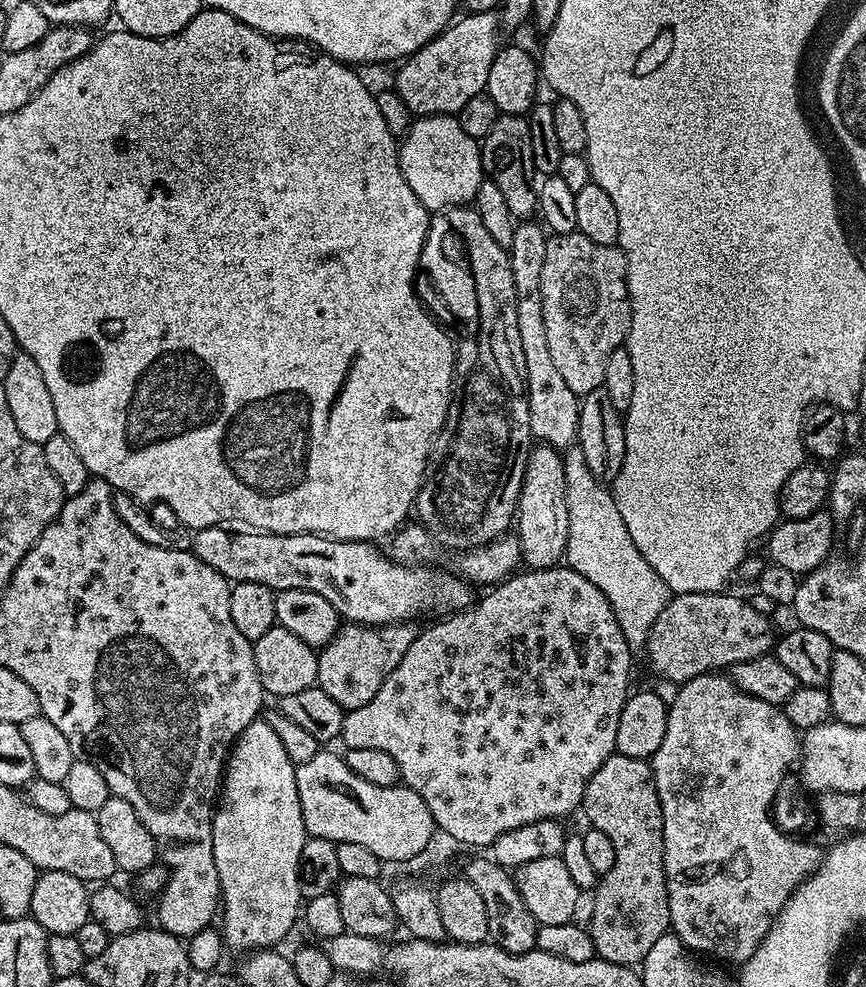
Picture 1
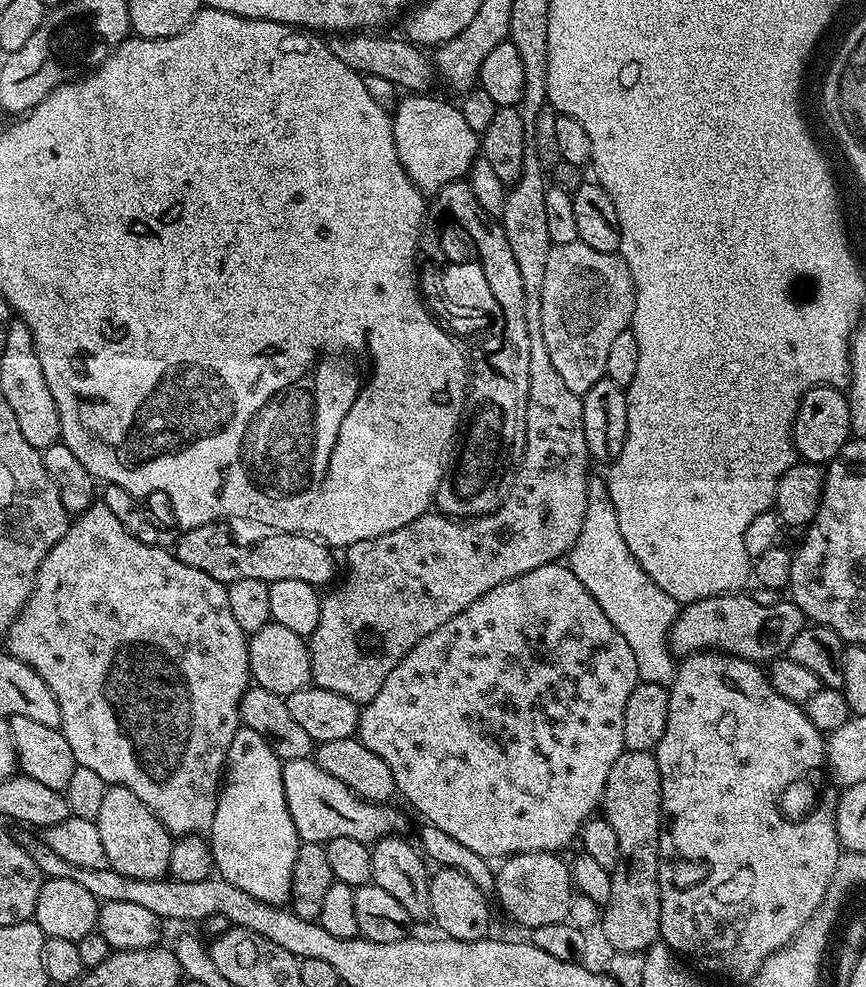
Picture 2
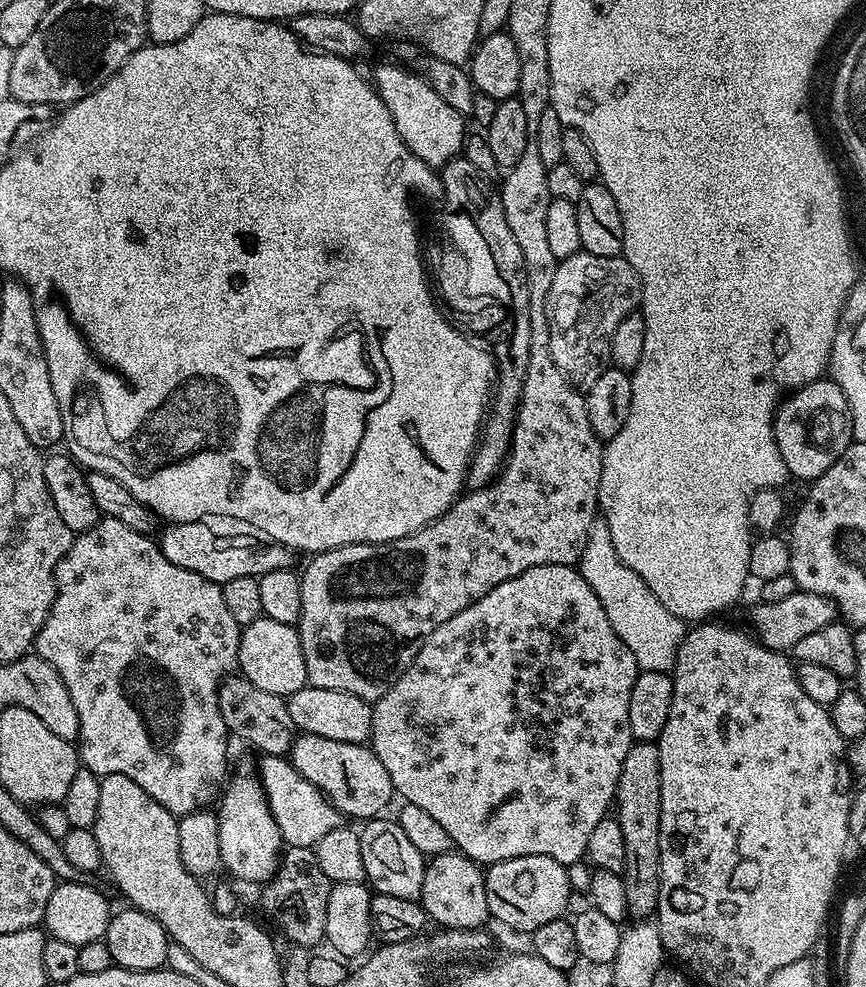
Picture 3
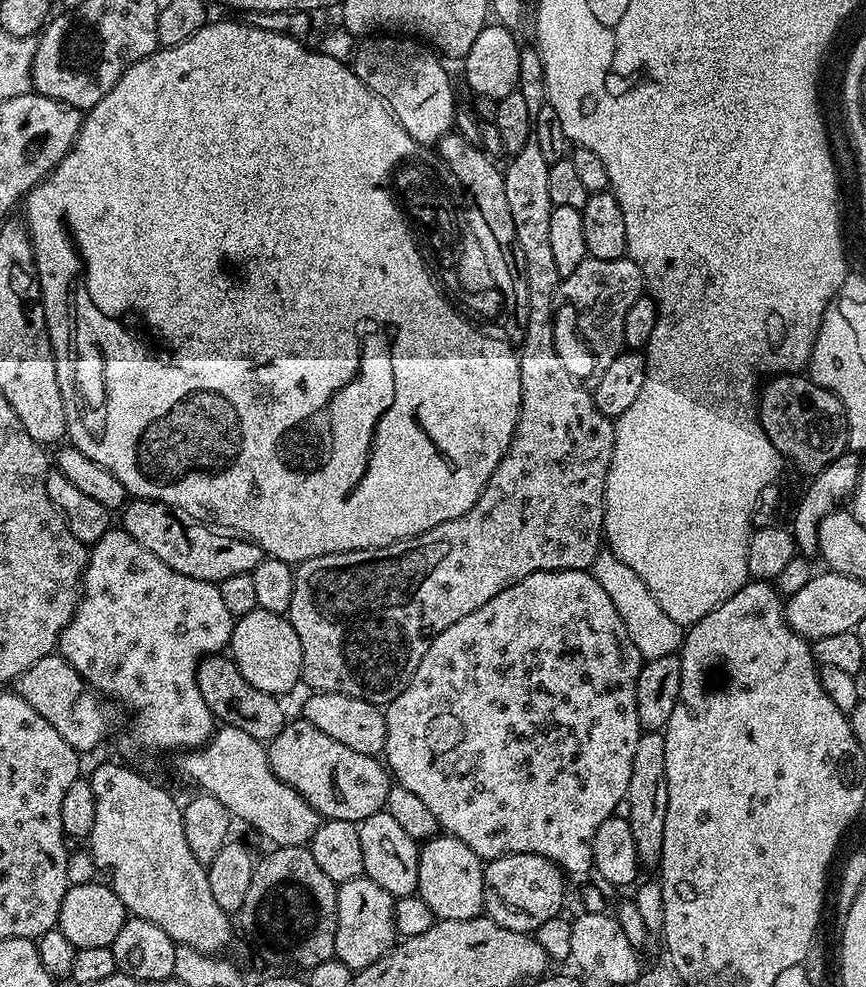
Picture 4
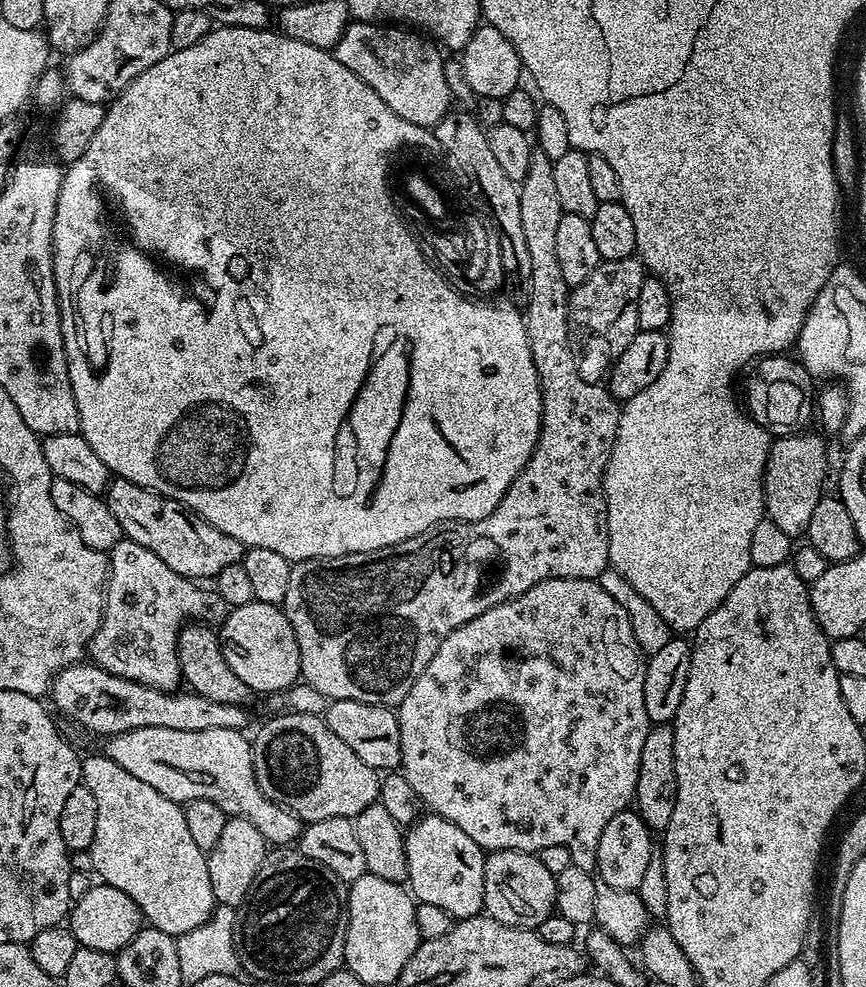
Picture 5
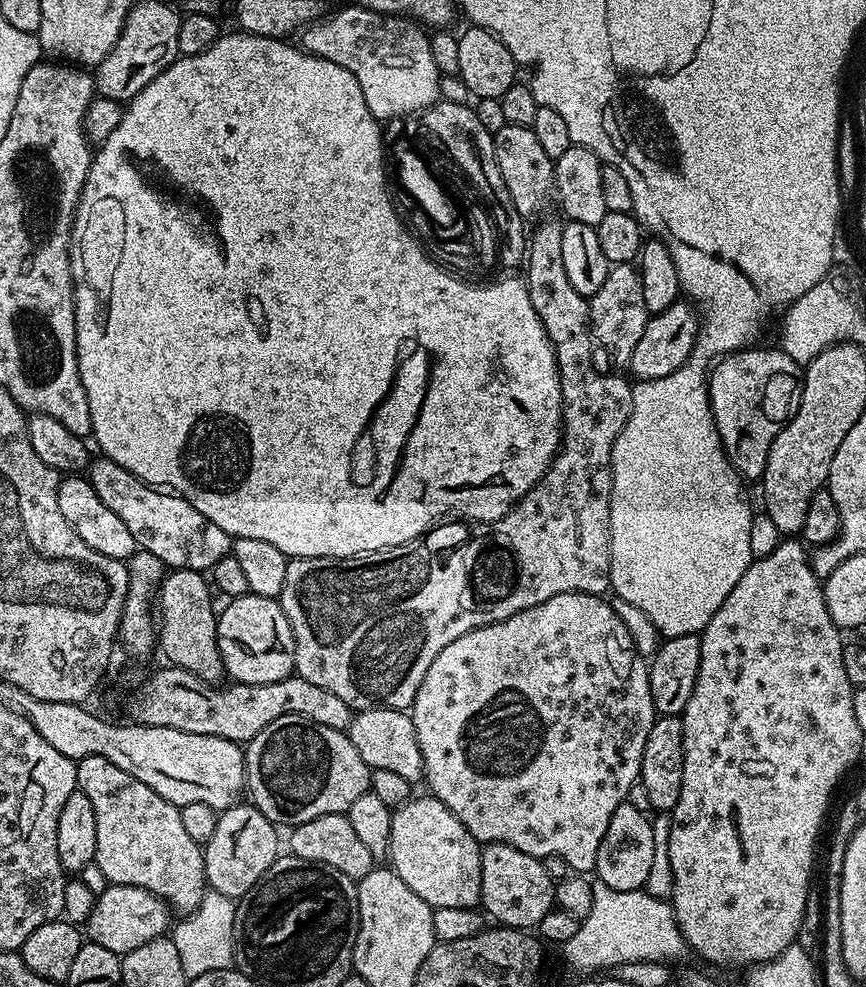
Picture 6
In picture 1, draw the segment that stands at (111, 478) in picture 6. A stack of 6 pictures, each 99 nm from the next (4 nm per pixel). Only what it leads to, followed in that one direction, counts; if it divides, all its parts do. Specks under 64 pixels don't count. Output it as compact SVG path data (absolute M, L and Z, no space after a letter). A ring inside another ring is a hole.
M215 524L209 528L195 529L192 538L192 551L202 562L206 562L210 566L214 566L214 570L221 572L229 582L239 582L245 580L246 582L262 582L262 586L270 586L276 592L285 592L286 590L310 590L314 594L322 594L322 598L326 598L326 602L330 602L330 606L334 606L334 610L339 612L345 621L354 624L395 624L397 622L412 622L417 618L416 615L428 616L431 612L437 612L437 617L443 618L453 612L463 612L464 609L472 607L474 603L473 585L465 580L463 576L457 574L455 571L443 572L440 568L428 568L427 563L424 562L397 562L392 559L391 555L379 552L375 543L366 540L333 540L326 536L318 536L315 534L305 534L302 536L274 536L259 530L236 530L240 532L228 532L227 527Z

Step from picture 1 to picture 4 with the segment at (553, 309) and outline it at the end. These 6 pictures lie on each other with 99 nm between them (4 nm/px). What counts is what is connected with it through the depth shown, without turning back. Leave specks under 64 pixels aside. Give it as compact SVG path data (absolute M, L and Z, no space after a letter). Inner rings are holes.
M586 258L578 270L574 270L569 276L563 277L558 289L559 295L568 299L570 307L576 311L576 324L580 327L580 332L584 335L586 343L592 347L592 352L596 355L597 365L603 366L614 362L614 358L620 355L625 347L624 327L626 326L626 313L630 306L638 302L638 298L645 291L644 275L638 270L638 266L633 260L627 258L623 260L594 260Z

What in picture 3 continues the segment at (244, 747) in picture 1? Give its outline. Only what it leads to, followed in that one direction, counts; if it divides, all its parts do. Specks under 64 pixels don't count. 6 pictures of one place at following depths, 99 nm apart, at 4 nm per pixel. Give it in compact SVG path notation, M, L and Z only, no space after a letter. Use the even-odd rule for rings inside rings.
M244 764L235 772L236 769L223 785L222 795L218 800L218 842L222 842L220 863L225 869L229 868L238 879L253 880L256 886L260 886L271 880L280 866L280 831L274 822L274 814L270 814L268 799L253 765L251 768Z

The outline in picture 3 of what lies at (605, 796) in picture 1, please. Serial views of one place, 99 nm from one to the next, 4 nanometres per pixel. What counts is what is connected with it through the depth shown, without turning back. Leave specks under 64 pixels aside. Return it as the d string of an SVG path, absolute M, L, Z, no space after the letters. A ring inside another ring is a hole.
M633 743L618 778L614 818L622 826L626 842L626 866L622 873L626 890L627 915L648 918L656 911L660 889L660 763L655 743Z

